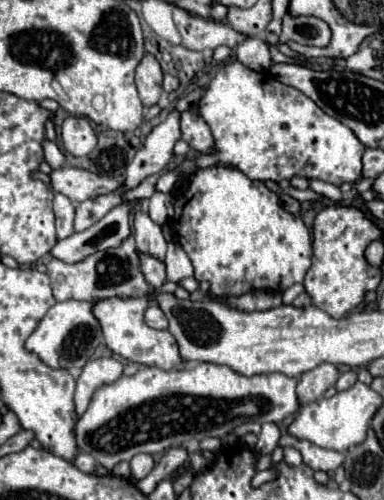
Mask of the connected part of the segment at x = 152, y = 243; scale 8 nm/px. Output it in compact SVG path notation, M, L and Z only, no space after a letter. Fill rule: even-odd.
M145 211L135 213L135 235L133 237L137 241L139 253L151 255L159 261L165 259L167 243L165 243L165 237L161 233L161 227L155 225Z

